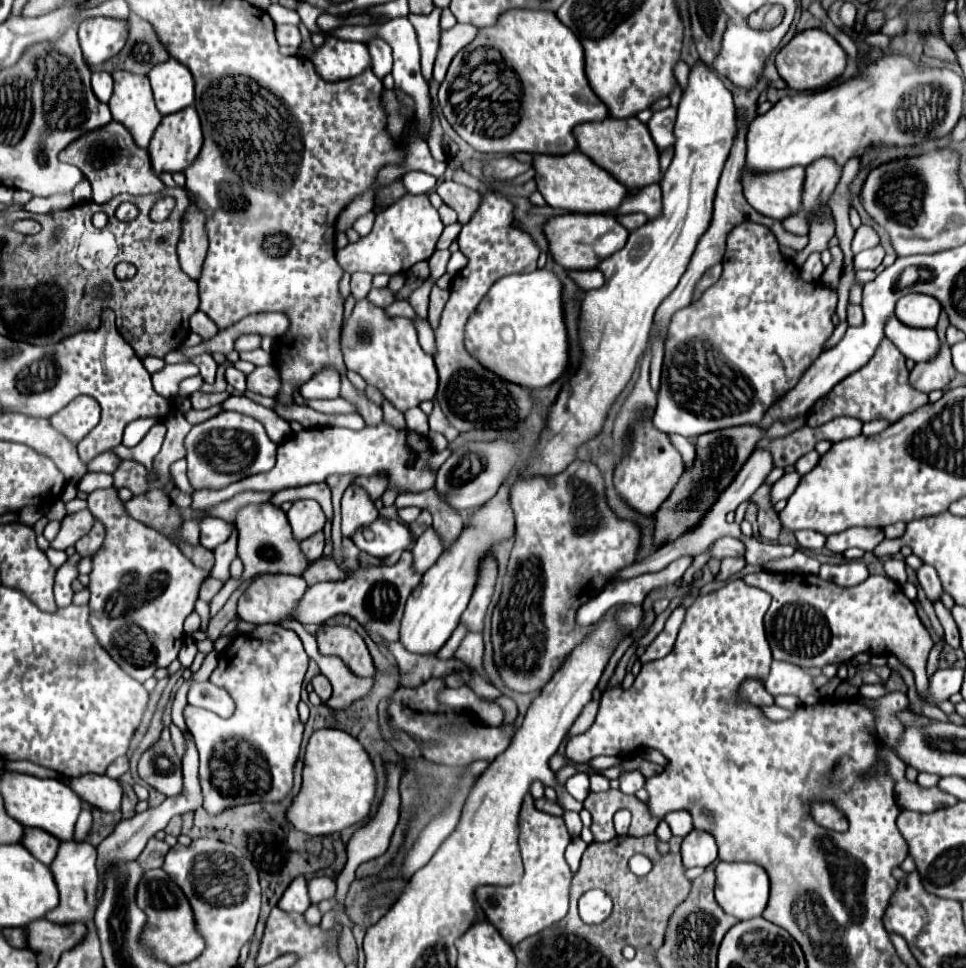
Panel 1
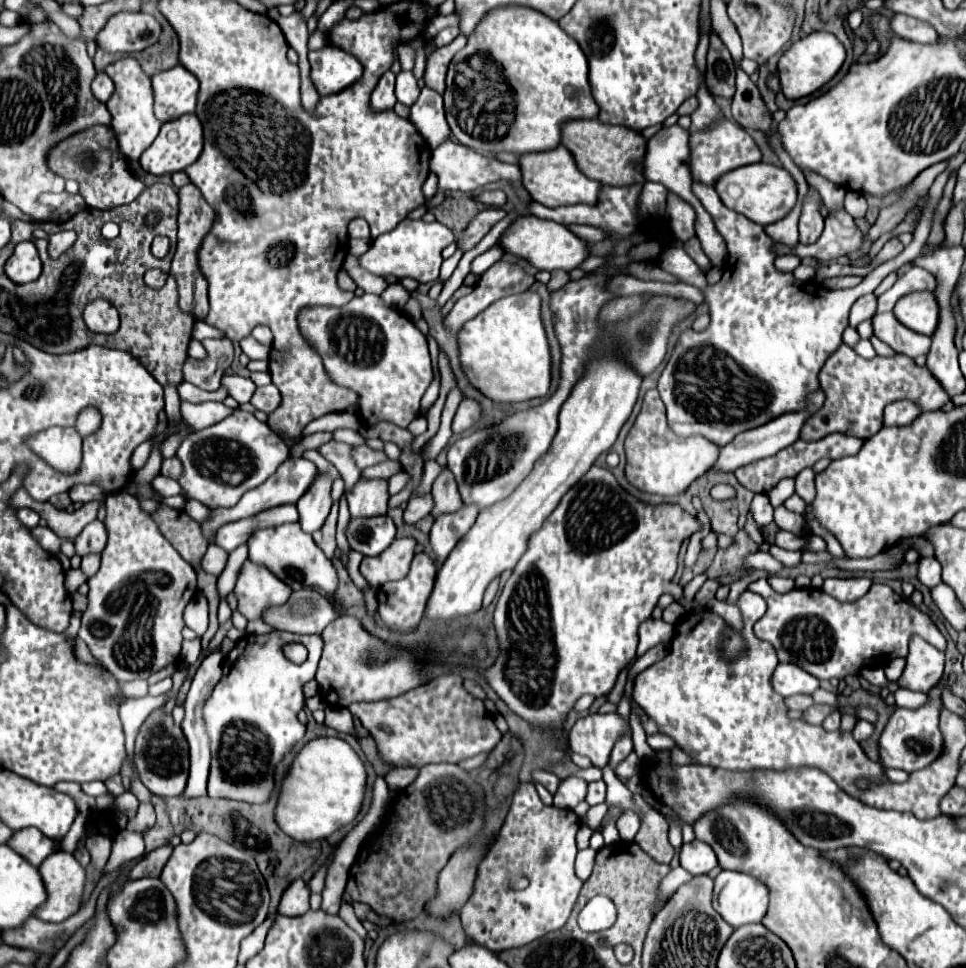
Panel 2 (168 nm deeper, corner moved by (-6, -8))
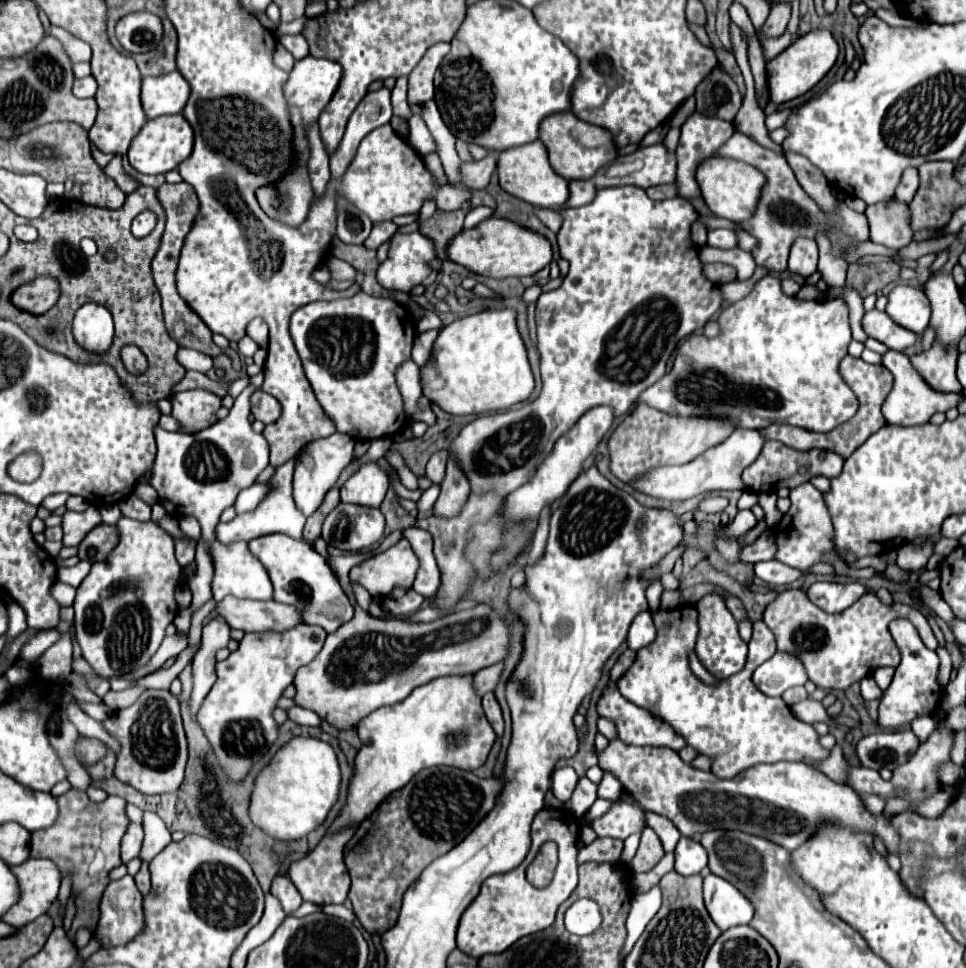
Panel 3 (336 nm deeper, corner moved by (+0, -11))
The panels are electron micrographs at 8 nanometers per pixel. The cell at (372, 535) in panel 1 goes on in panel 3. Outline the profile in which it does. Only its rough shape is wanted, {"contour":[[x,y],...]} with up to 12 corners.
{"contour":[[339,502],[321,538],[361,552],[381,538],[379,508]]}

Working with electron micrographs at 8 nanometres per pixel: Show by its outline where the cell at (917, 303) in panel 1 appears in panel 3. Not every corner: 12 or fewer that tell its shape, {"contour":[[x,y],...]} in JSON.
{"contour":[[899,284],[885,312],[915,334],[929,326],[931,306],[921,288]]}

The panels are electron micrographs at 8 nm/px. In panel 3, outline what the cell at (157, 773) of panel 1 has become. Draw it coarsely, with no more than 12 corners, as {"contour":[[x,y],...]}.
{"contour":[[145,690],[103,728],[113,774],[143,794],[183,782],[179,700]]}

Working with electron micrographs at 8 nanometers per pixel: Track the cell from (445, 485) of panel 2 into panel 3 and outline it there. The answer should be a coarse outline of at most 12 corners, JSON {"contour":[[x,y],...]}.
{"contour":[[445,450],[433,454],[427,462],[427,478],[441,484],[445,476]]}

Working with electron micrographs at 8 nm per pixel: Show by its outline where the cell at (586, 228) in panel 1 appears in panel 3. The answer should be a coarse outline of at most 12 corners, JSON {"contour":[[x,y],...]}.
{"contour":[[487,218],[447,244],[447,260],[487,278],[533,276],[551,244]]}

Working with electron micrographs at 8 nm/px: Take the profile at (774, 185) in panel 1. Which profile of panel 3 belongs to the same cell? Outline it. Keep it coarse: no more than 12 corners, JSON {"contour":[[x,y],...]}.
{"contour":[[705,158],[697,184],[707,208],[753,216],[765,176],[735,158]]}

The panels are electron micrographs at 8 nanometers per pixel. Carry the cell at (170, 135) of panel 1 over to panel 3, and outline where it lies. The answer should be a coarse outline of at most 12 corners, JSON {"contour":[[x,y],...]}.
{"contour":[[181,114],[147,120],[127,156],[141,174],[175,170],[193,150]]}

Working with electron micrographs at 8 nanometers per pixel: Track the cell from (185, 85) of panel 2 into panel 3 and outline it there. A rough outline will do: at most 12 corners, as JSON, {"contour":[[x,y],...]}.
{"contour":[[175,70],[143,78],[141,106],[147,118],[179,114],[189,84]]}

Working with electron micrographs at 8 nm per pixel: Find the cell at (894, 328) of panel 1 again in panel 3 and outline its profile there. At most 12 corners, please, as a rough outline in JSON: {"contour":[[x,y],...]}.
{"contour":[[877,308],[865,312],[861,324],[869,338],[903,352],[915,342]]}

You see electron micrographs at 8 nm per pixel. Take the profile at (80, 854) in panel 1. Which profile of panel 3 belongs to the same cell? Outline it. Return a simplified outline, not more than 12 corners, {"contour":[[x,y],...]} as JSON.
{"contour":[[51,860],[11,866],[21,898],[1,916],[25,926],[57,900]]}

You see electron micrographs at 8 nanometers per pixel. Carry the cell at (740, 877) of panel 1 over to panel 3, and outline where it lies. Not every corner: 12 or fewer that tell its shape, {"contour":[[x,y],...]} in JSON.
{"contour":[[715,874],[703,878],[709,916],[723,932],[749,924],[751,902]]}

